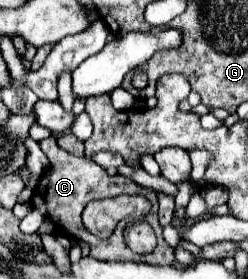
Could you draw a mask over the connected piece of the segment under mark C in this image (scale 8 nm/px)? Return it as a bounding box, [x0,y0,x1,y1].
[32,136,162,260]

